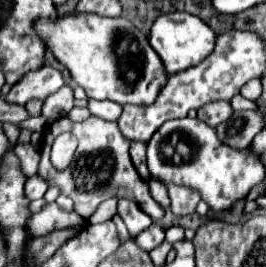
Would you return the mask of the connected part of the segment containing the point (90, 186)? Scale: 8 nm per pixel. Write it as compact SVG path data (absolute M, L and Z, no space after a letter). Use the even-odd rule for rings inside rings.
M90 116L84 122L72 122L68 118L60 118L44 130L44 140L42 140L42 148L40 148L42 160L40 160L38 174L50 186L58 186L62 190L62 194L72 198L74 200L74 210L84 220L88 220L94 214L94 210L98 208L98 204L104 202L110 196L118 196L118 198L130 196L132 200L136 200L140 204L140 208L152 220L160 220L164 216L164 208L152 198L148 182L142 180L138 170L134 168L132 158L128 154L128 148L130 148L130 140L126 136L122 136L116 122L108 122L108 120L96 118L96 116ZM62 132L72 132L78 138L78 150L76 150L76 158L74 158L72 166L60 172L50 162L50 148L52 148L54 138Z

